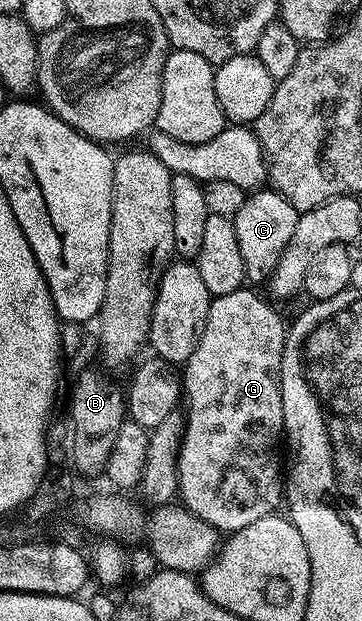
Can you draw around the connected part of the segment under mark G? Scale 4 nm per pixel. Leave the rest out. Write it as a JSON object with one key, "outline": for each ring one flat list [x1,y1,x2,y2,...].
{"outline":[[244,287,237,291,229,291,229,295,221,295,212,300,209,307,209,315,205,319,205,331,201,331,201,339,189,355,181,369,181,401,187,405,187,413,183,417,183,437,179,440,179,458,177,459,177,479,179,480,178,500,197,519,205,519,220,534,230,535,238,531,241,527,249,527,249,523,254,523,257,519,265,519,280,508,285,497,285,481,281,476,281,465,279,469,279,445,281,449,281,438,283,432,283,404,281,403,281,387,279,386,279,372,281,371,281,359,283,358,283,348,287,338,288,326,283,325,283,317,266,301,263,297,258,297,251,287]]}

